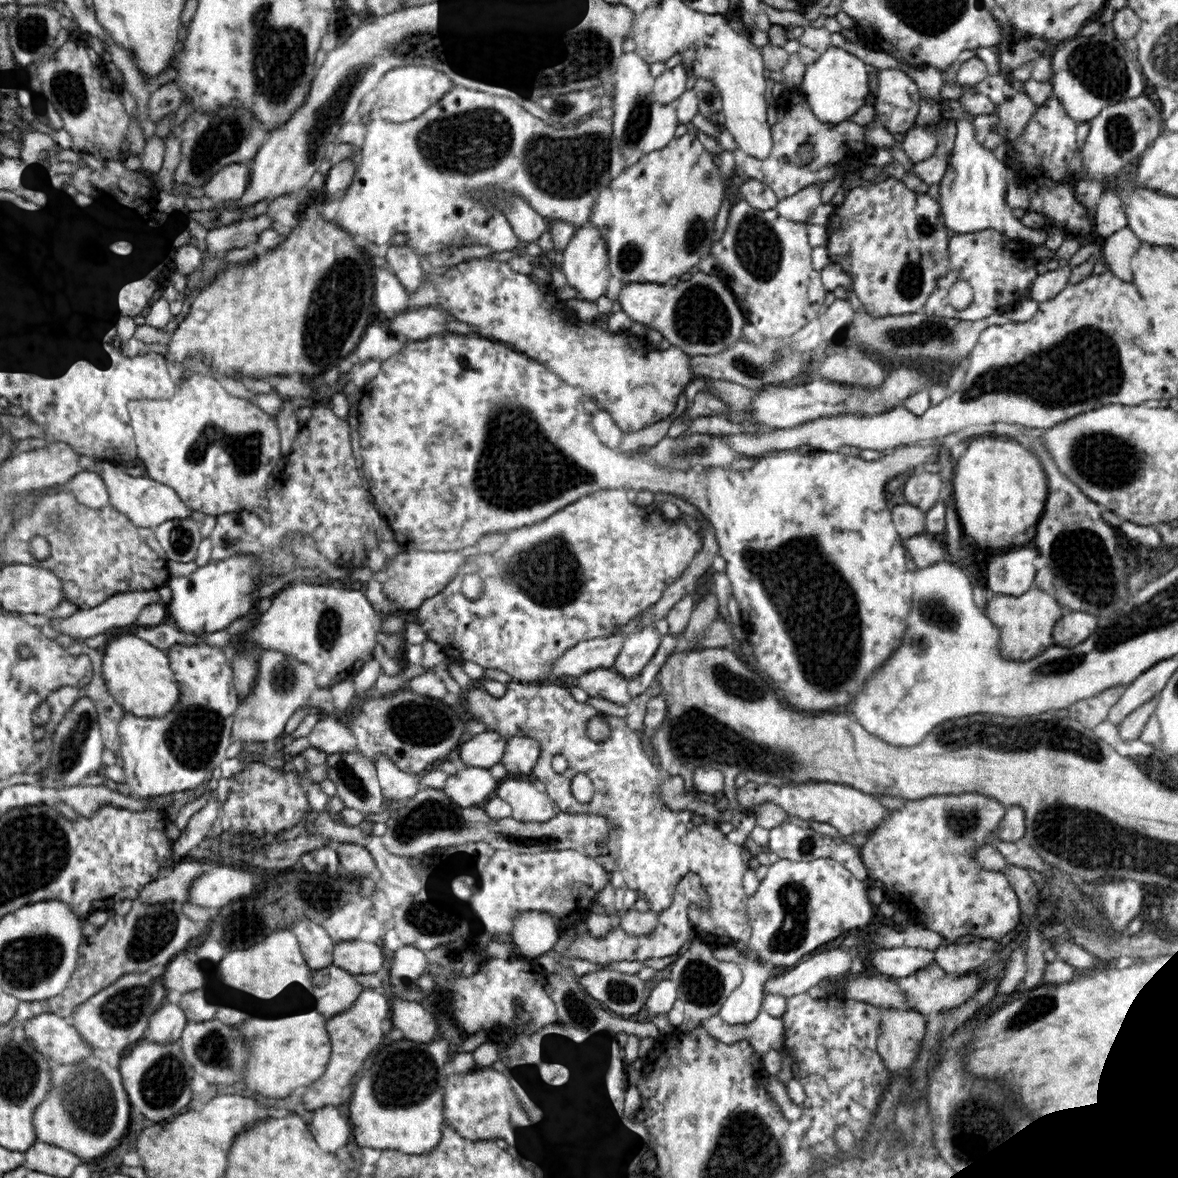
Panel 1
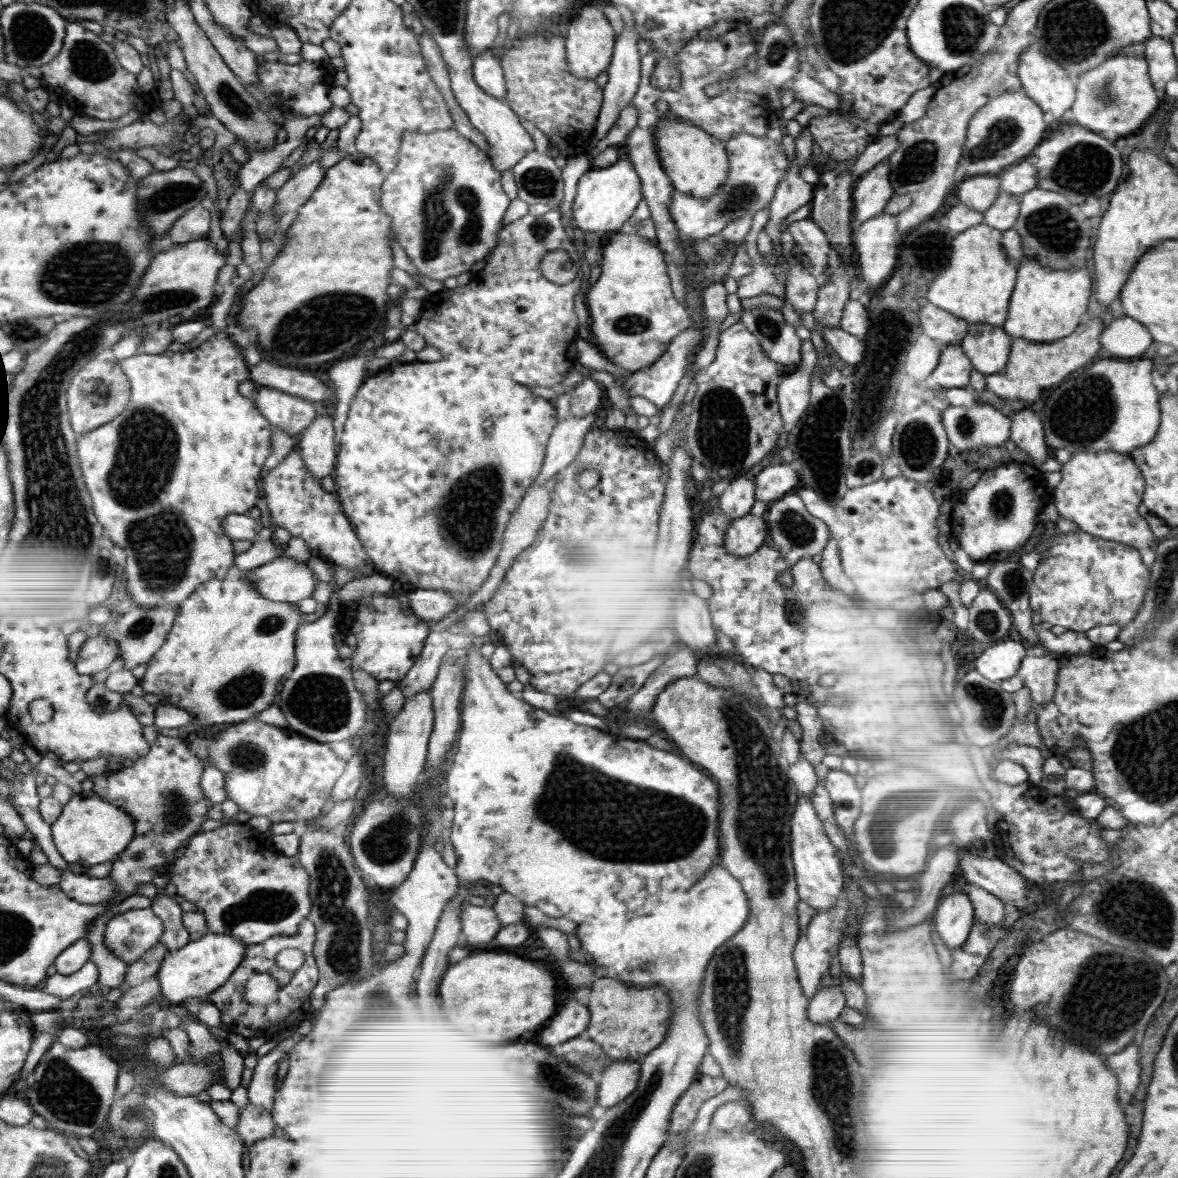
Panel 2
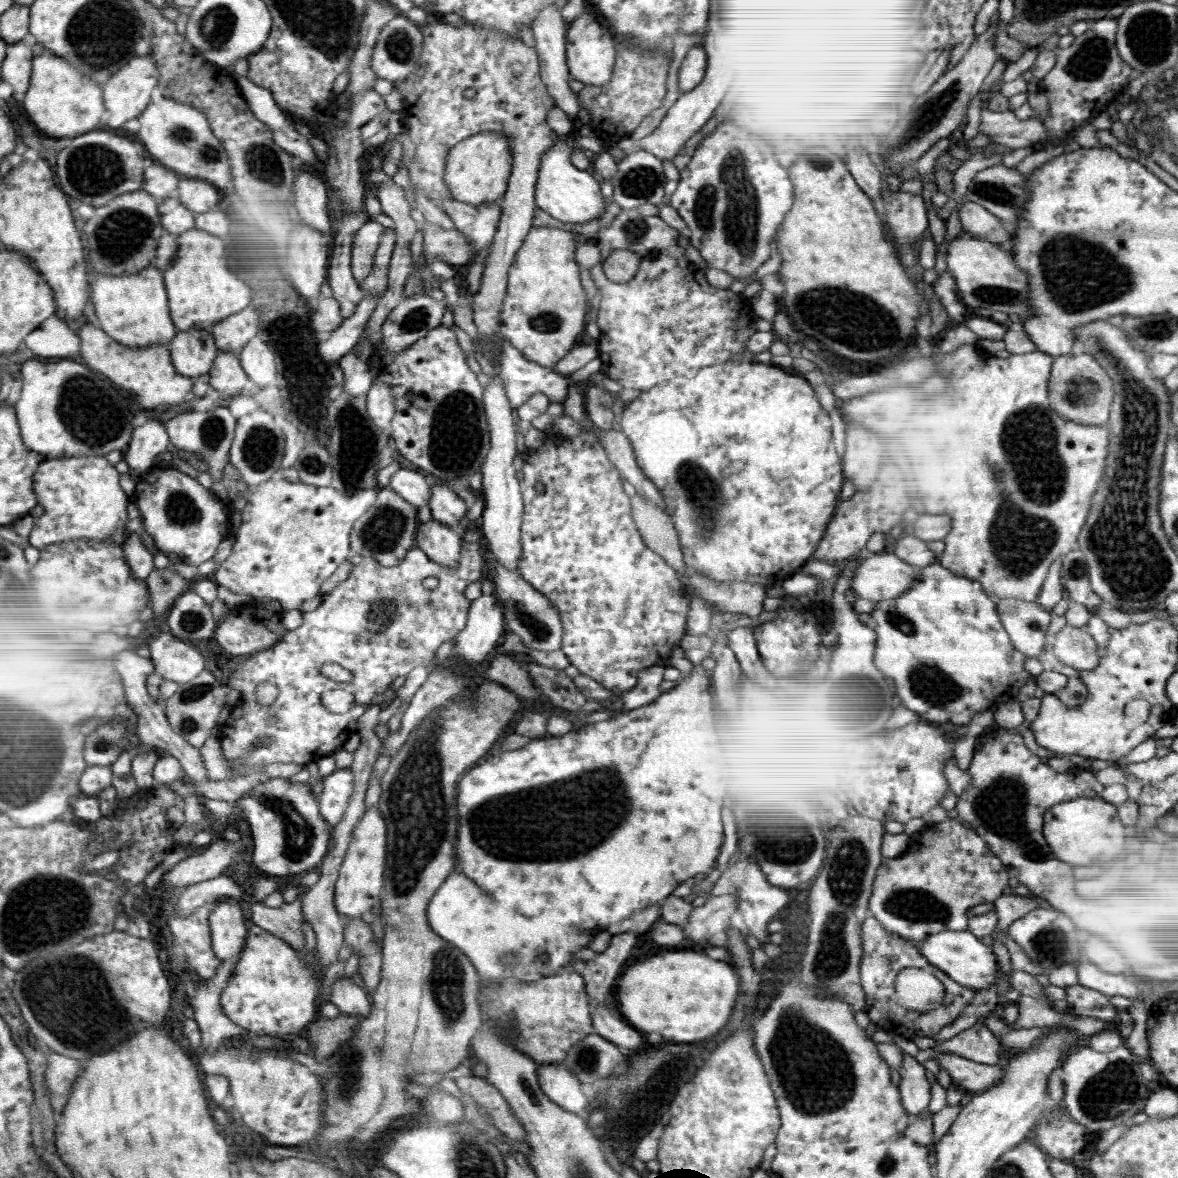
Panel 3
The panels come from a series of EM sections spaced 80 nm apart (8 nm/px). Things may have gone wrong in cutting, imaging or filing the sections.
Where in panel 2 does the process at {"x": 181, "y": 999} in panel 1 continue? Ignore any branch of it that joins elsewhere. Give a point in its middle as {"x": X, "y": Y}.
{"x": 1002, "y": 215}

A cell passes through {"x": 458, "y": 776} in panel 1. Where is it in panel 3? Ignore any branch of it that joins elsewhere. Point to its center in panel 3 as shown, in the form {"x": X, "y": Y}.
{"x": 410, "y": 486}

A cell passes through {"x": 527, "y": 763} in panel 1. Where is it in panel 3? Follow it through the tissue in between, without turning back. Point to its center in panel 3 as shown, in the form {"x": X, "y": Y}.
{"x": 440, "y": 544}

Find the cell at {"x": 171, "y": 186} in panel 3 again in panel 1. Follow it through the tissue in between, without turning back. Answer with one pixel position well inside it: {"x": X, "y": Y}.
{"x": 167, "y": 1027}

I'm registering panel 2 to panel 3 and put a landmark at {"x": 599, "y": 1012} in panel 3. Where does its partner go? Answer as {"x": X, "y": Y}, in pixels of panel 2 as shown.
{"x": 578, "y": 1012}

